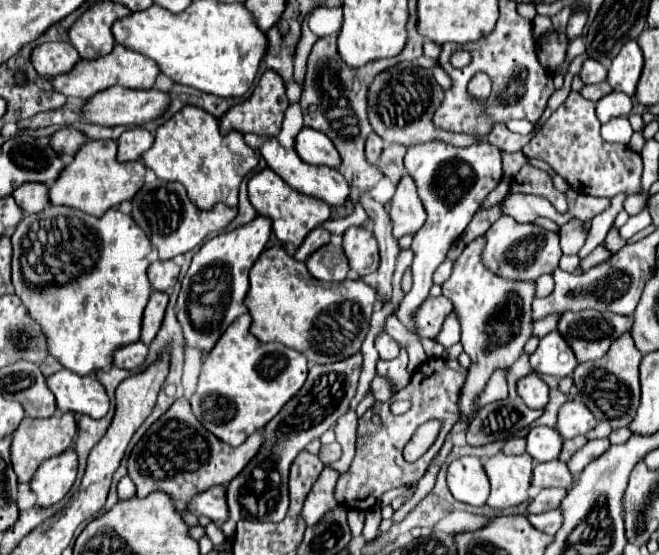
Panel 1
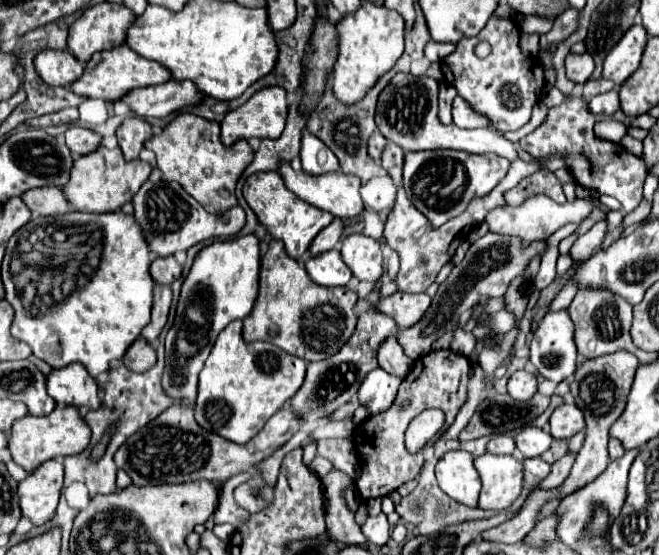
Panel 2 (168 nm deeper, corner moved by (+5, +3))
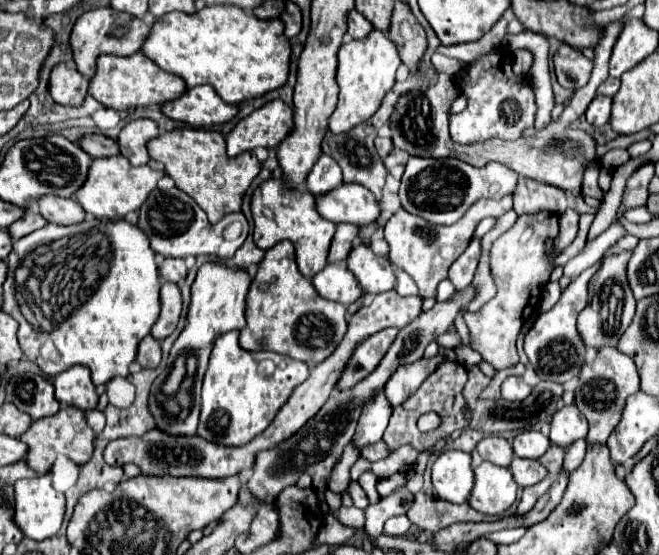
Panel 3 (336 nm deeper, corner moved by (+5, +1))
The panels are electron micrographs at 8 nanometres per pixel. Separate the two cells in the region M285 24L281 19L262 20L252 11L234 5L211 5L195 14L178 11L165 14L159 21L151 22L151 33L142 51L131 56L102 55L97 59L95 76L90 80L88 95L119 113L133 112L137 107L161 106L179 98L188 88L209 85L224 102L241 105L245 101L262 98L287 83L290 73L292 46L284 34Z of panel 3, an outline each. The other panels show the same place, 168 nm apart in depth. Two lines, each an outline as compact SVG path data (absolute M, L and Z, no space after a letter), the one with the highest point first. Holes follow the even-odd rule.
M211 5L195 14L170 12L159 21L151 22L151 33L142 52L165 72L180 76L188 88L209 85L227 104L241 105L245 101L262 98L287 83L292 46L284 31L285 24L281 19L267 21L257 18L252 11L243 10L240 6Z
M136 52L131 56L102 55L97 59L97 70L95 76L90 80L88 95L98 100L102 106L107 106L119 113L124 110L133 112L137 107L161 106L167 102L179 98L188 87L180 76L165 72L159 68L151 58Z

